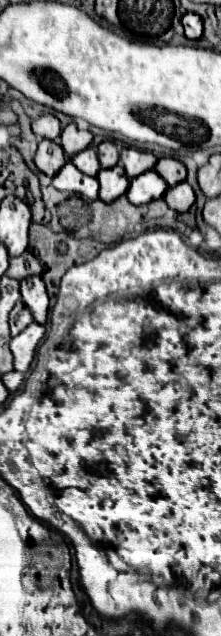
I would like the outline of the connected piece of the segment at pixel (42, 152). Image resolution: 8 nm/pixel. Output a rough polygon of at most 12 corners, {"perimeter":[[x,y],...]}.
{"perimeter":[[40,141],[36,167],[48,177],[66,163],[56,141]]}

